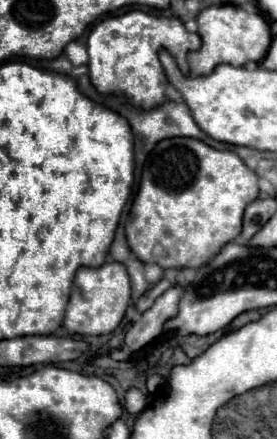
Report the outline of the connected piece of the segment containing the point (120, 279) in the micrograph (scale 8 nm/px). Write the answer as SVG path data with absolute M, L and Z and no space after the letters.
M109 261L101 267L81 267L75 275L71 299L65 313L65 327L69 333L79 335L105 335L111 333L123 319L125 309L131 303L131 283L123 263Z

